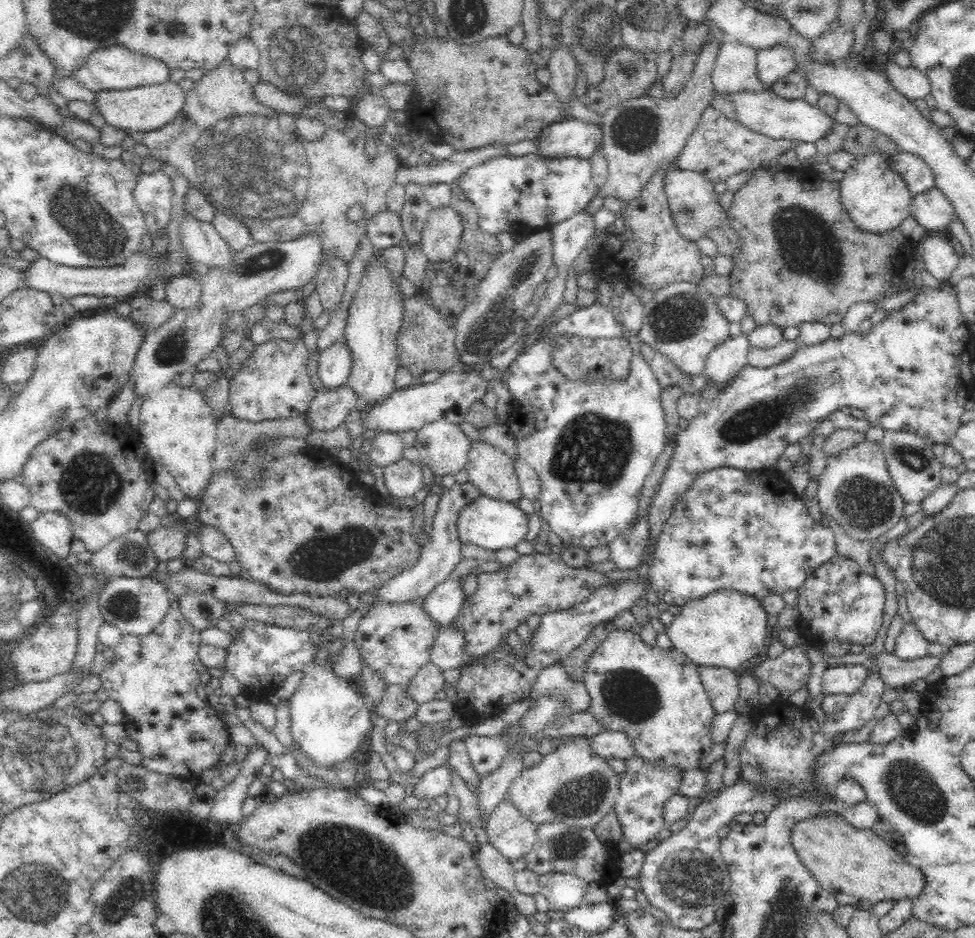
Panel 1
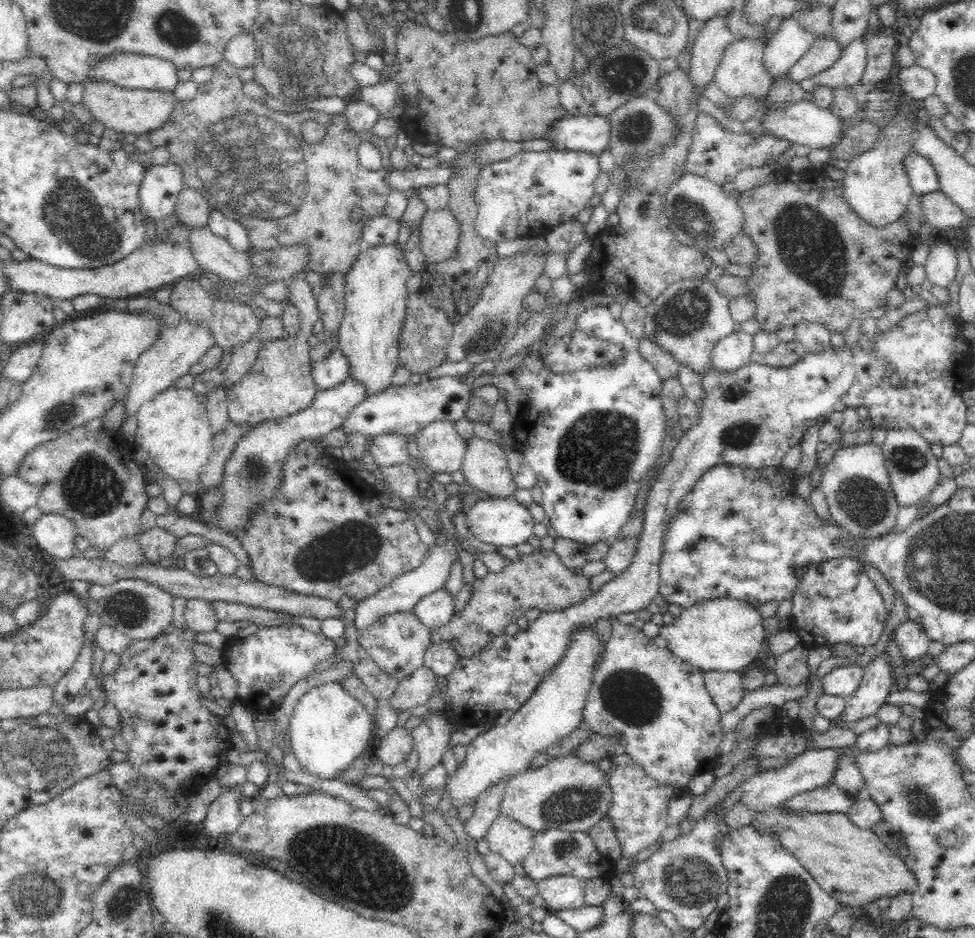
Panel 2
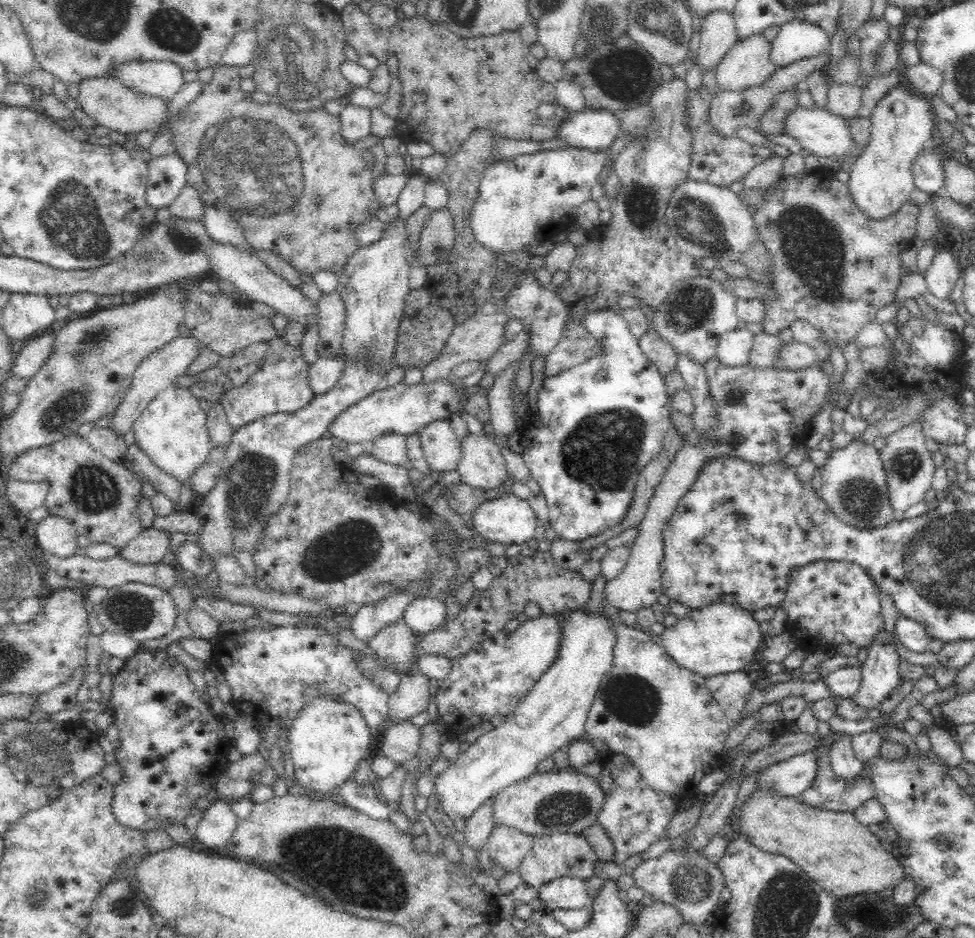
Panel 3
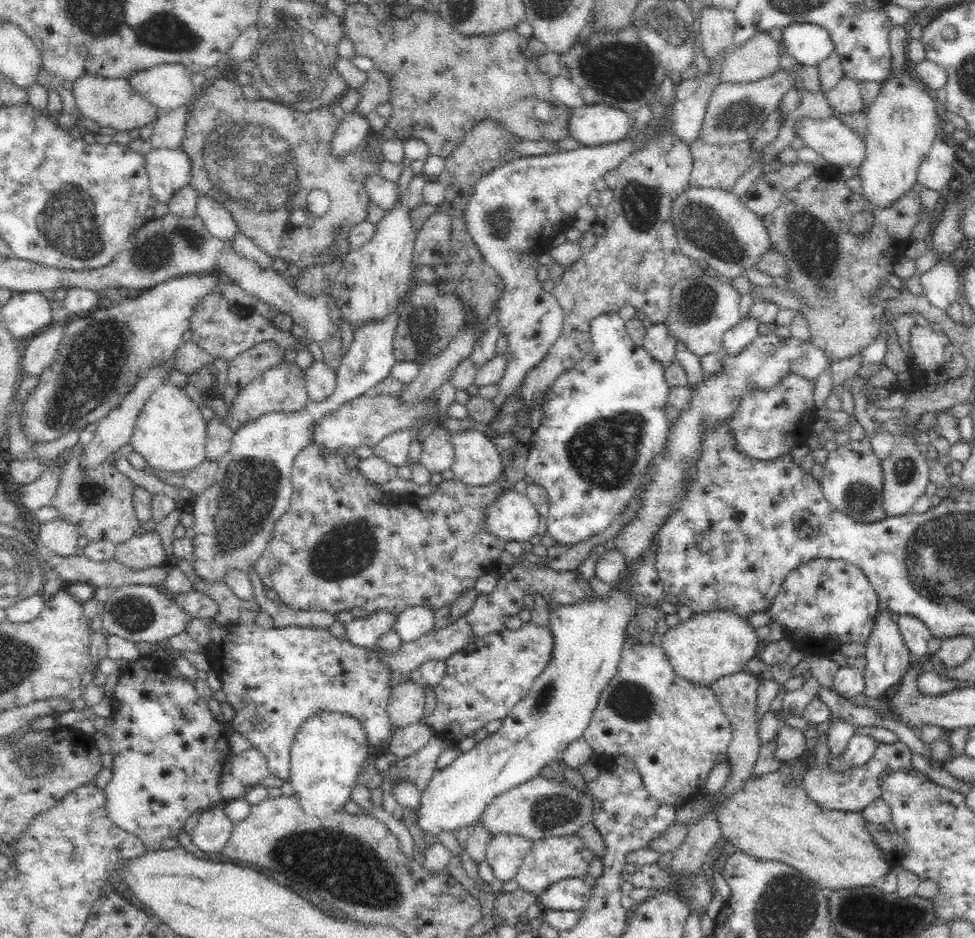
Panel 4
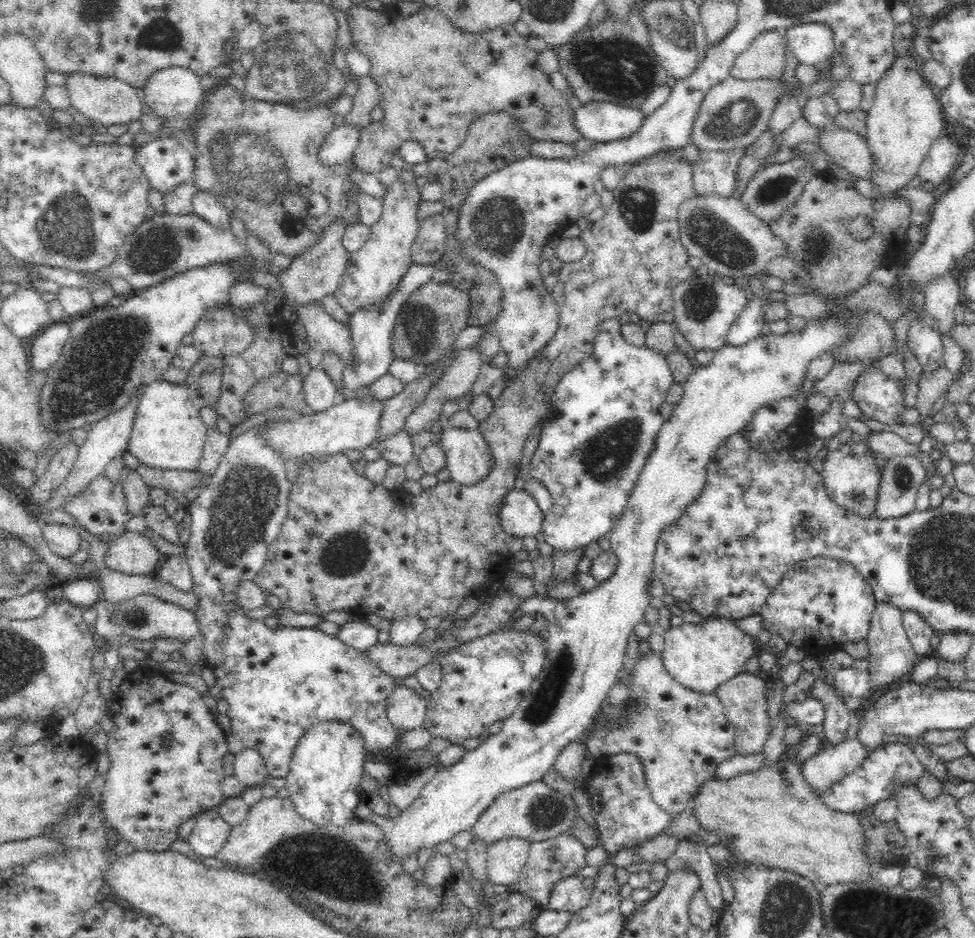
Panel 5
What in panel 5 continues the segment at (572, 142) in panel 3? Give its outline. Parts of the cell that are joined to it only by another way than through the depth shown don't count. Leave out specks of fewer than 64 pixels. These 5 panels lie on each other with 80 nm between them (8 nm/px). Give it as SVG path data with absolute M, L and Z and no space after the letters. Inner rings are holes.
M606 101L587 102L574 112L574 124L583 138L598 143L628 138L645 118L640 107L634 109Z

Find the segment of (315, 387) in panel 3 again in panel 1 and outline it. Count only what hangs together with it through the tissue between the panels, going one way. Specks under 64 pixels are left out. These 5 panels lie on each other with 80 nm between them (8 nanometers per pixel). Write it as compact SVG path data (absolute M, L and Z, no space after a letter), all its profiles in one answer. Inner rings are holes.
M340 339L330 348L320 351L318 377L326 389L346 385L352 369L352 358L344 340Z

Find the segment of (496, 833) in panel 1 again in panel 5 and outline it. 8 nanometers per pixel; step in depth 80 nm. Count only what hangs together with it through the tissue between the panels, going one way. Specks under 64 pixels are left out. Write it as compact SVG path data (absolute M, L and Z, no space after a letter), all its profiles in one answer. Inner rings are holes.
M506 838L487 846L487 876L488 880L492 881L498 890L501 890L503 886L508 886L511 890L514 889L524 866L528 862L530 846L531 842L522 838Z

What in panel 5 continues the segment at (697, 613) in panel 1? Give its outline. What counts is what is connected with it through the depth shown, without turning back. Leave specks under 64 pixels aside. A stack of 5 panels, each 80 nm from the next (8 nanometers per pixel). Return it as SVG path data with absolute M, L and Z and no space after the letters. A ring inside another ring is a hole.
M724 617L705 618L698 625L682 623L662 634L664 644L661 657L664 669L680 685L702 694L712 694L729 678L746 672L746 661L759 649L755 638L744 634L732 623L732 619Z

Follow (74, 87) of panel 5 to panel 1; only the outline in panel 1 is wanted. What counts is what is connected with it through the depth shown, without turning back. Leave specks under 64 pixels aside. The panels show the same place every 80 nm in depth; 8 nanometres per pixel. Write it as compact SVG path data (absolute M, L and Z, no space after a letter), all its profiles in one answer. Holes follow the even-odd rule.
M173 81L126 90L102 88L98 92L92 91L92 94L93 106L104 118L105 124L129 134L156 130L166 126L180 113L180 110L183 110L183 106L186 104L184 91L180 89L178 83Z

